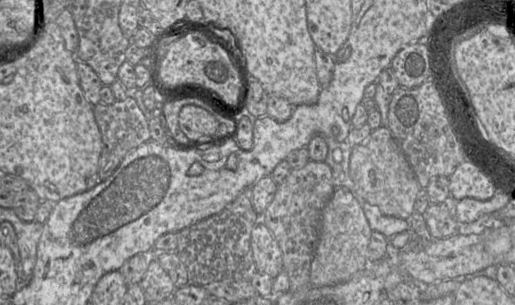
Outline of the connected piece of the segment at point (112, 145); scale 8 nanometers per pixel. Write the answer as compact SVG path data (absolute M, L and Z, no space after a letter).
M132 96L123 101L115 101L110 105L98 103L94 106L94 116L100 129L103 143L99 160L99 178L103 181L113 174L130 151L151 140L151 135L148 121Z

